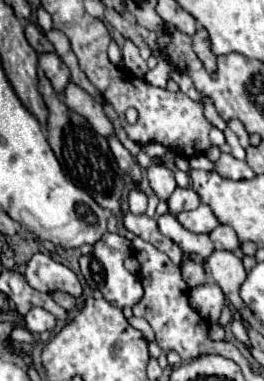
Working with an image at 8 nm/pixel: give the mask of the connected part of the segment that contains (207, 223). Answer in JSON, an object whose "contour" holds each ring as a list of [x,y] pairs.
{"contour":[[[199,205],[193,211],[183,211],[177,215],[177,219],[191,233],[211,233],[219,225],[217,217],[207,205]]]}

